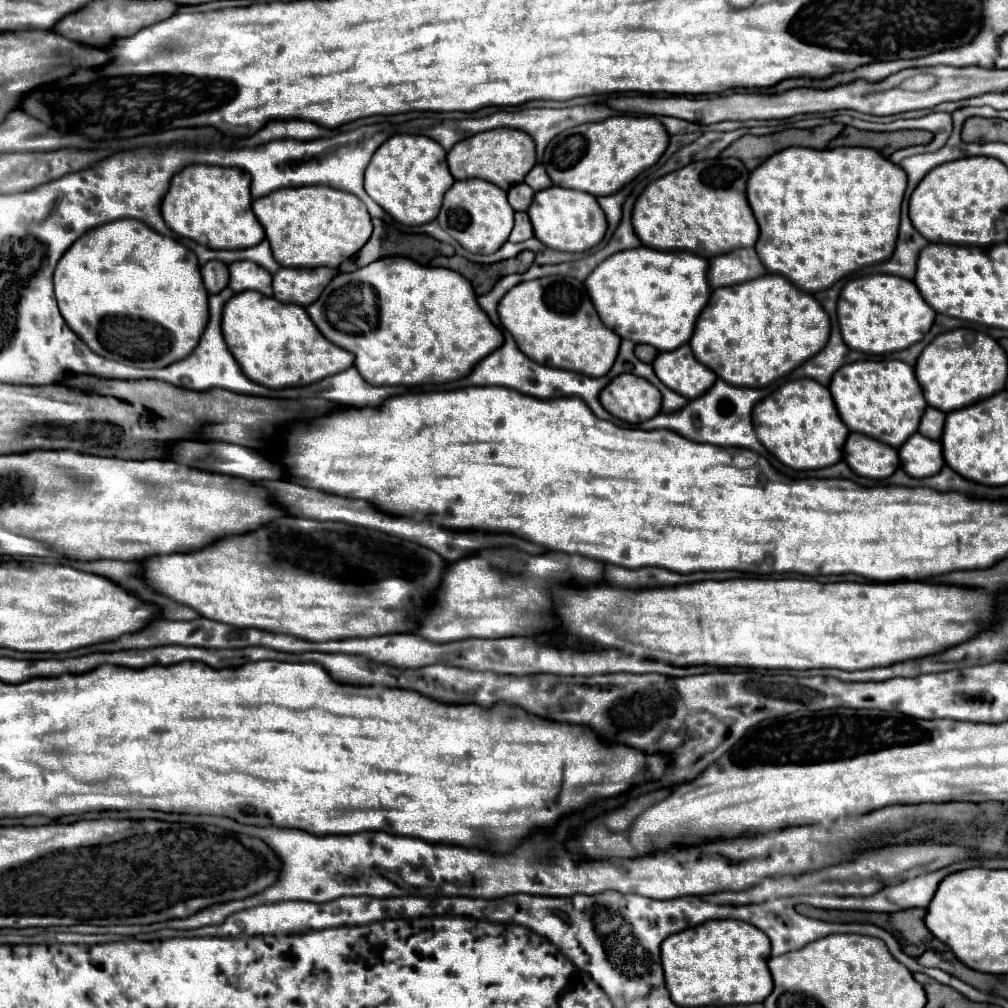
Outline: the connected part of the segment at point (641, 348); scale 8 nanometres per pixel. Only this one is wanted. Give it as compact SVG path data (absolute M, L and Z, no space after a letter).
M637 344L635 346L635 354L643 362L653 362L655 356L657 356L657 350L653 346L647 346L647 344Z

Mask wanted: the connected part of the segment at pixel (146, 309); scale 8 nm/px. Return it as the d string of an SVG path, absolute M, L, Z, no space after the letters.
M123 218L123 220L115 220L115 222L107 222L103 226L97 226L89 232L85 232L59 260L57 270L55 270L55 296L59 302L59 310L61 316L65 318L67 326L81 338L87 342L87 346L109 360L127 364L127 366L135 366L135 368L163 368L171 362L177 362L179 358L185 358L187 354L191 354L191 350L197 346L199 342L199 334L203 334L203 326L207 326L207 318L209 318L209 308L207 308L207 290L203 288L203 280L199 274L199 260L197 254L191 252L187 246L183 246L179 240L163 236L155 230L151 230L147 224L133 220L133 218Z

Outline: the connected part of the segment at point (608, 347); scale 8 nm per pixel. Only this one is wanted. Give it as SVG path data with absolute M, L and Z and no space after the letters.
M549 276L521 282L501 298L497 312L503 328L513 336L519 350L533 362L545 366L585 376L605 376L619 352L621 338L599 322L583 282L571 276Z

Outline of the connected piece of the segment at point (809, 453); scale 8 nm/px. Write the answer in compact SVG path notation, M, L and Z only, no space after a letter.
M811 378L785 382L755 406L753 418L763 446L793 470L827 468L843 458L843 442L847 440L849 428L841 420L829 388Z

